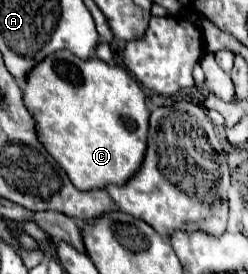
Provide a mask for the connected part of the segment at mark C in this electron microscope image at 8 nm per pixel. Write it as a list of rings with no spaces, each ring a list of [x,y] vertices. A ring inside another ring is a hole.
[[[58,51],[52,57],[46,57],[40,65],[36,65],[32,73],[28,73],[28,81],[24,81],[22,93],[24,93],[26,109],[36,119],[36,135],[40,143],[68,173],[76,189],[88,191],[88,189],[104,187],[108,183],[122,185],[140,167],[146,151],[150,111],[146,107],[144,91],[128,75],[126,69],[106,65],[96,57],[80,59],[70,51]]]

